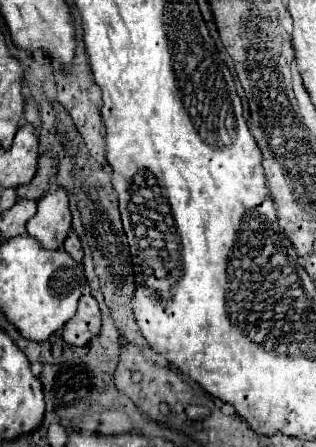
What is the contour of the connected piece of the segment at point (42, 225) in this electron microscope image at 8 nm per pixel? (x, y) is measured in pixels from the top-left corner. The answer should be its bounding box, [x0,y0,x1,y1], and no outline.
[26,186,72,248]

